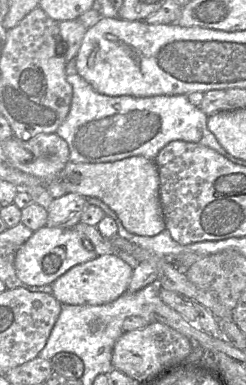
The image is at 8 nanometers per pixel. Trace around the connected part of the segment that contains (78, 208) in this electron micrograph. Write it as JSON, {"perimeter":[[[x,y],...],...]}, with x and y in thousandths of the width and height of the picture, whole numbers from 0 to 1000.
{"perimeter":[[[268,501],[224,514],[191,543],[191,587],[232,592],[301,592],[329,577],[333,551],[354,517],[313,501]]]}

